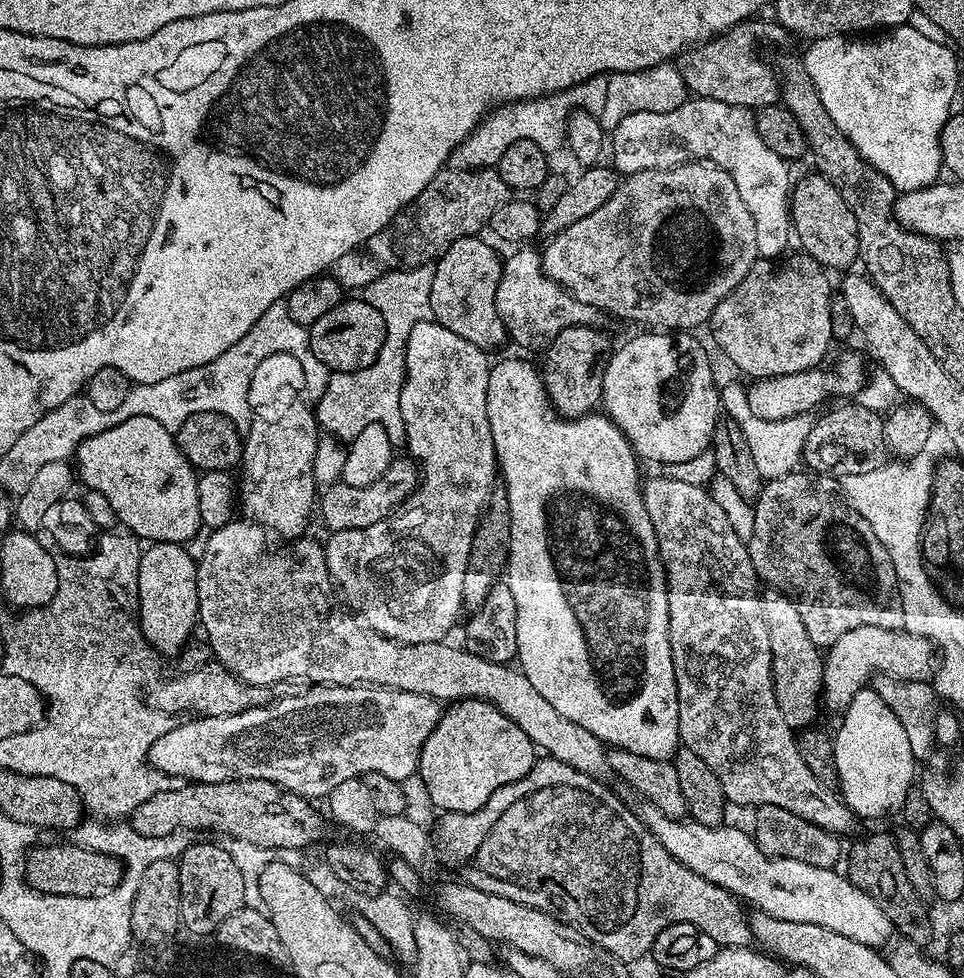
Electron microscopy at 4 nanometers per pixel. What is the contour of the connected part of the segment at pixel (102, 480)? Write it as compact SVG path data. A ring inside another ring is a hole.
M126 418L126 422L118 422L118 426L110 426L110 430L83 440L74 453L74 472L85 489L99 492L110 502L119 523L141 541L182 546L201 531L197 469L192 467L186 454L182 454L175 435L168 432L162 422L154 422L154 418Z

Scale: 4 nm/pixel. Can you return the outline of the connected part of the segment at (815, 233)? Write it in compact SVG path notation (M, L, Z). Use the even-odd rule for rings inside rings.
M819 174L804 176L790 188L790 211L795 239L807 255L813 256L826 270L848 268L860 259L858 222L854 210L846 206L846 198L826 177Z

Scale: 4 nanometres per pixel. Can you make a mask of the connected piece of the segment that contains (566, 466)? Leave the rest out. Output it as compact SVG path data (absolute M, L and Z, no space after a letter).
M500 360L491 365L488 370L488 393L486 394L486 414L490 418L490 434L494 438L494 450L496 451L496 463L498 465L499 475L504 475L502 487L506 490L508 501L510 502L510 546L508 547L508 566L506 569L506 583L510 586L510 594L514 594L514 606L518 606L518 650L516 651L516 660L520 671L530 678L534 690L558 710L558 714L570 718L570 722L578 722L578 726L583 726L585 730L590 730L606 746L630 750L630 754L642 754L642 758L658 758L659 760L672 760L675 757L680 743L680 715L678 714L678 694L676 693L676 675L674 674L674 662L670 654L670 614L668 613L668 578L664 575L664 563L660 561L660 547L658 538L654 534L654 522L650 522L650 514L646 514L644 505L644 489L642 487L642 475L640 476L641 461L638 459L636 451L622 434L620 427L609 420L604 414L589 414L579 416L577 420L565 420L562 416L557 416L548 395L544 389L544 377L532 364L527 364L524 360Z

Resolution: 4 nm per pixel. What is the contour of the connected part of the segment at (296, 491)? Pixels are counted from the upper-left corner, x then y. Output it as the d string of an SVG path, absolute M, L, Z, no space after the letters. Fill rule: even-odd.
M297 402L279 419L271 422L253 417L244 436L241 456L242 478L238 498L243 515L287 538L300 538L308 528L310 512L314 510L318 486L313 476L313 460L320 439L320 427L315 411Z

